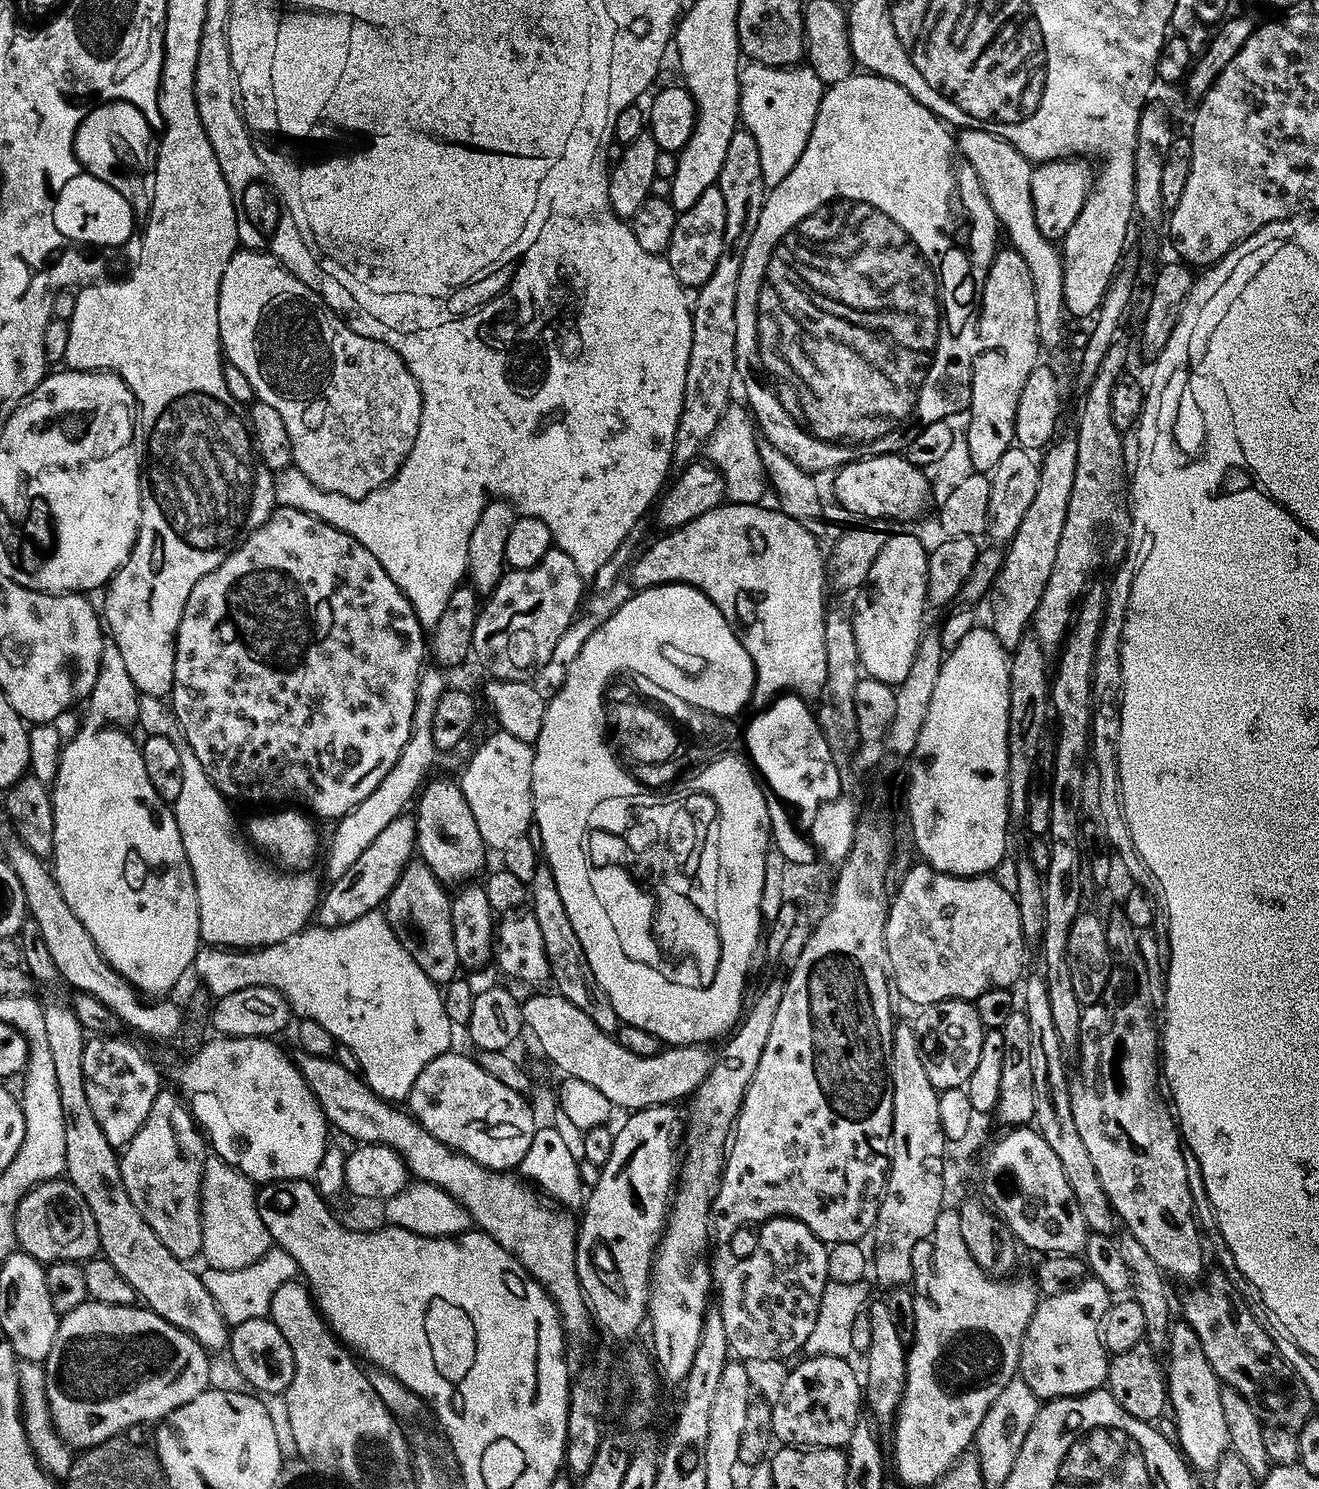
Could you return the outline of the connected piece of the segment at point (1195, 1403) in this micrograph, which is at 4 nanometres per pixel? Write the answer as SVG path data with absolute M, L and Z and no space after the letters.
M1186 1322L1173 1325L1170 1332L1172 1360L1168 1362L1169 1403L1178 1426L1181 1453L1193 1469L1213 1473L1231 1449L1230 1434L1224 1413L1224 1386L1215 1374L1205 1348Z

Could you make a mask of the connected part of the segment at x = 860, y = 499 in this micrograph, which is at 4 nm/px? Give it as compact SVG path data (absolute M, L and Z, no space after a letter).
M903 455L869 456L866 460L858 460L854 464L845 464L835 473L836 500L852 516L861 516L864 522L880 522L876 520L912 520L933 499L934 488L926 477L925 469L918 468L906 460Z

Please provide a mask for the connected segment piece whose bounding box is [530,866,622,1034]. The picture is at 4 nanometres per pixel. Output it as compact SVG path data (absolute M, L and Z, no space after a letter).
M546 866L534 874L534 882L530 886L531 915L535 916L538 926L542 929L542 940L546 942L546 956L552 971L551 983L556 984L555 991L578 1006L598 1026L607 1033L619 1033L622 1021L614 1010L614 1002L610 1002L610 994L602 990L602 982L598 982L590 958L586 958L586 950L582 950L582 942L574 925L566 914L566 906L562 906L562 894L558 894L558 886L554 882L554 874Z

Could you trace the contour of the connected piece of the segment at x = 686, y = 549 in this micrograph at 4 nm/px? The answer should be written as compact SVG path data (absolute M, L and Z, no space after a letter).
M728 502L721 507L715 508L710 514L706 514L702 518L698 518L694 522L690 522L686 527L679 528L676 531L673 531L671 534L664 535L666 537L658 541L657 544L654 545L653 548L650 549L649 552L646 553L645 556L637 562L636 568L633 567L631 569L632 586L633 589L643 590L646 588L657 588L658 586L666 586L667 584L685 584L686 586L690 586L691 588L697 588L699 592L704 592L718 606L718 610L722 610L722 614L725 618L727 618L728 621L730 621L732 627L735 628L736 634L740 637L740 641L744 644L745 650L748 651L748 653L750 654L750 658L752 659L752 661L754 662L754 666L756 667L757 693L762 694L762 692L765 692L766 695L770 696L769 698L775 697L777 694L795 694L803 698L811 698L810 696L816 696L819 694L819 692L823 693L828 687L828 667L826 666L826 618L828 617L828 612L826 611L826 607L824 608L824 599L826 599L828 596L828 588L830 589L830 572L829 569L826 567L826 552L823 552L823 550L820 549L820 546L822 546L821 541L815 536L812 536L811 532L804 529L798 522L794 520L794 518L788 517L786 513L782 512L781 510L774 510L774 512L771 512L770 509L764 507L765 506L761 506L760 504L742 505Z

